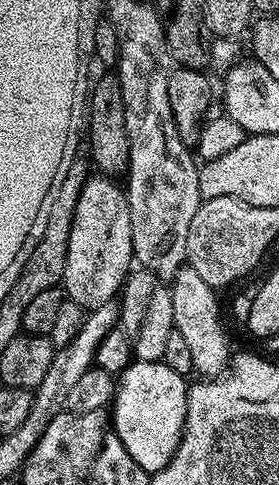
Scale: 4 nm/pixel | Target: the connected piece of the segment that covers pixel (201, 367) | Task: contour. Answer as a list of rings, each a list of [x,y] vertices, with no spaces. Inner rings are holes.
[[[191,266],[179,268],[175,276],[170,281],[172,289],[172,301],[174,302],[174,331],[182,334],[190,349],[190,355],[194,357],[194,369],[201,377],[211,378],[219,376],[230,363],[230,351],[228,352],[228,336],[224,333],[224,324],[220,321],[220,304],[216,301],[217,289],[211,288],[206,282],[202,282],[202,277],[198,275],[198,270]]]

